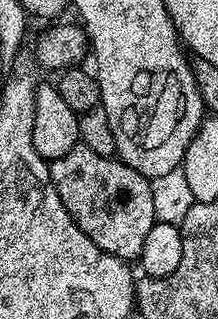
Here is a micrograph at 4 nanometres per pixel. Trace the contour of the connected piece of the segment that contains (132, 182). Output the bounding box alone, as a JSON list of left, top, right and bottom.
[50,144,157,263]

